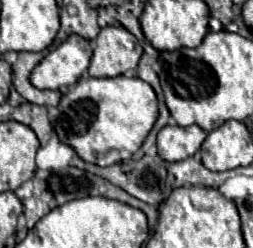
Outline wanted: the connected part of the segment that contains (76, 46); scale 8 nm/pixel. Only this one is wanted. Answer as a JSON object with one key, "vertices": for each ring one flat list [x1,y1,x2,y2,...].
{"vertices":[[70,35,60,47,50,51,30,75,38,89,60,89,74,85,92,59,90,43,80,35]]}

